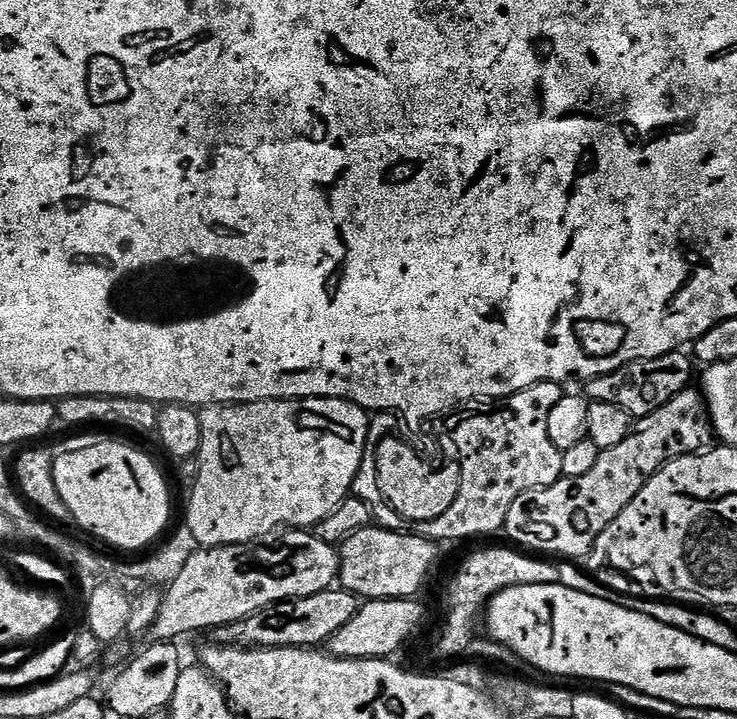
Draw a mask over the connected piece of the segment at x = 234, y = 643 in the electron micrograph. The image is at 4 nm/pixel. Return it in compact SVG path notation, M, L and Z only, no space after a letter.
M333 586L327 588L325 592L310 594L306 598L284 600L281 604L271 604L269 608L258 610L238 622L223 624L220 628L211 629L211 643L225 648L243 648L245 650L250 648L307 648L312 650L317 646L327 645L328 639L340 630L342 626L346 626L346 622L350 622L350 618L354 618L357 607L357 597L353 596L351 592L346 592L339 587Z

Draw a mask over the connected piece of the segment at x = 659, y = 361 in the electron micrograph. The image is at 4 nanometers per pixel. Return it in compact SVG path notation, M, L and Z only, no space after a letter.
M683 351L662 354L649 360L635 360L610 374L602 374L587 381L586 396L591 403L618 406L626 410L628 416L639 418L646 414L654 414L658 406L666 406L670 398L689 387L693 383L692 368L694 369L693 357Z

